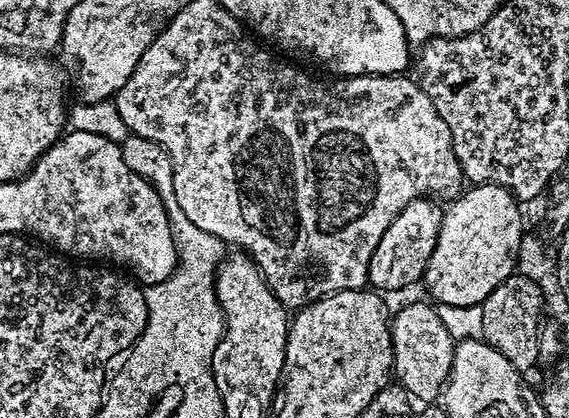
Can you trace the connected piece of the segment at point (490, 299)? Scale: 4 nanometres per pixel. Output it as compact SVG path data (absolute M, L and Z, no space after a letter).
M514 275L503 279L499 287L495 287L495 291L491 291L491 295L487 295L487 299L480 305L483 309L483 340L495 347L495 351L499 351L499 355L503 355L511 367L528 371L533 364L538 364L537 337L543 324L540 288L531 279Z

